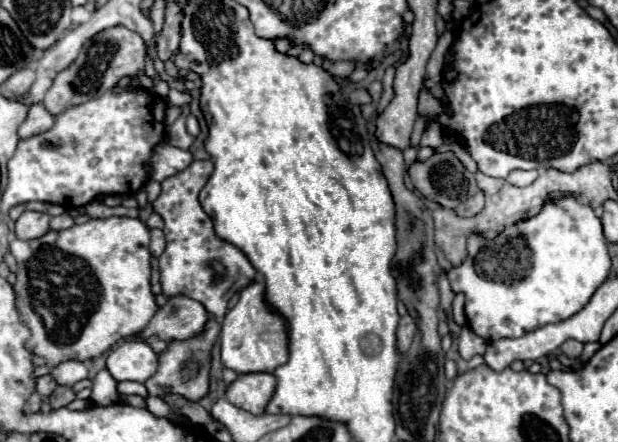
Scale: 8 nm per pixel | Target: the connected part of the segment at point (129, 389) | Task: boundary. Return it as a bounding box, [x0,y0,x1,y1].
[117,381,147,395]

